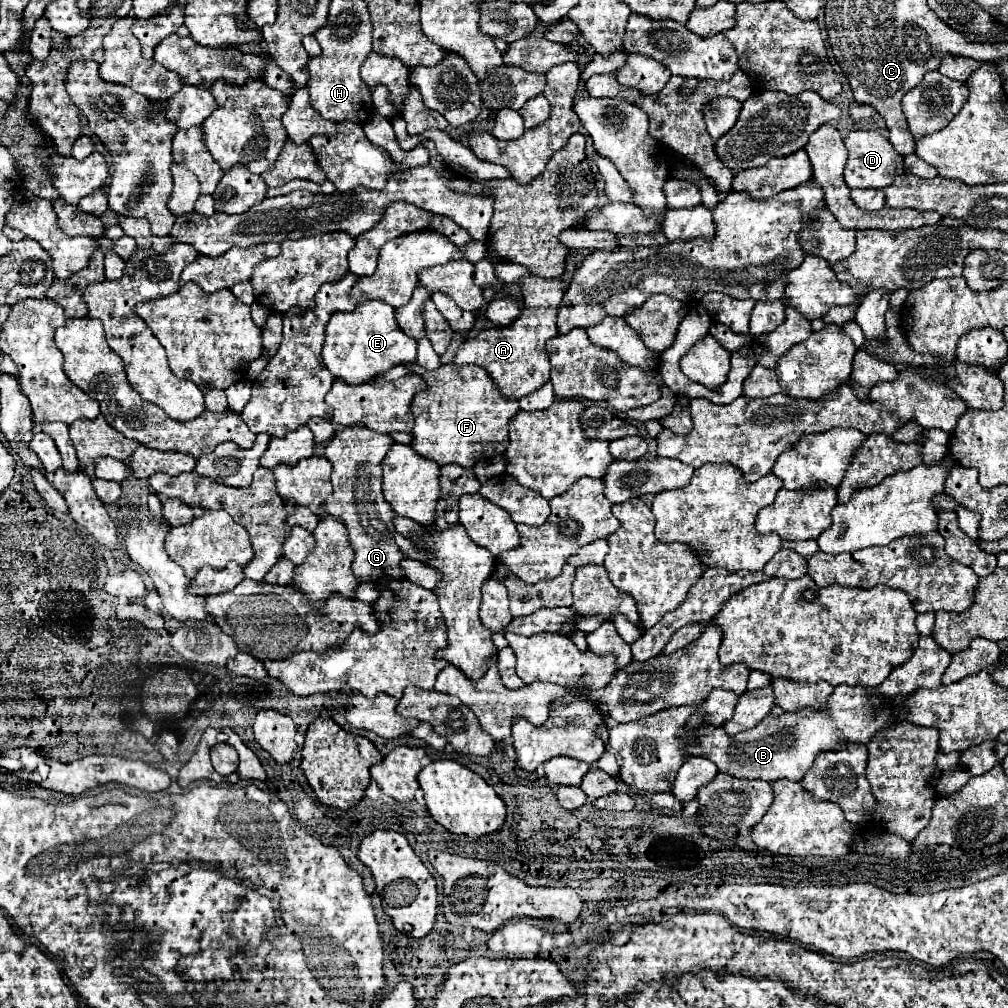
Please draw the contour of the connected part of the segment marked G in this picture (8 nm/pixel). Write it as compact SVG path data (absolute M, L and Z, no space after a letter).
M357 423L353 427L341 429L325 449L325 457L333 463L331 473L333 493L327 497L325 507L331 515L335 515L347 525L349 541L355 551L353 561L355 577L359 579L359 583L369 583L375 587L381 585L381 579L401 579L403 577L401 561L407 559L393 539L395 511L381 493L383 481L381 461L393 443L395 441L389 435L377 433Z

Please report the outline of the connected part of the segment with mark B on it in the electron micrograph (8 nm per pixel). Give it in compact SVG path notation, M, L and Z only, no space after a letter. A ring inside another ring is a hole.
M931 635L919 637L919 645L913 649L913 655L895 667L889 677L877 687L863 685L837 685L827 699L827 705L821 709L799 709L787 711L781 717L767 715L757 727L747 729L735 737L727 737L723 727L703 725L699 715L689 719L689 727L699 727L699 745L689 747L687 753L695 757L711 759L721 773L739 777L739 779L789 779L801 781L815 757L823 751L843 749L849 743L867 745L871 737L889 727L895 721L901 721L907 713L905 699L909 699L917 689L937 689L941 687L941 675L951 661L951 653L941 649ZM877 695L881 705L873 709L871 697Z

